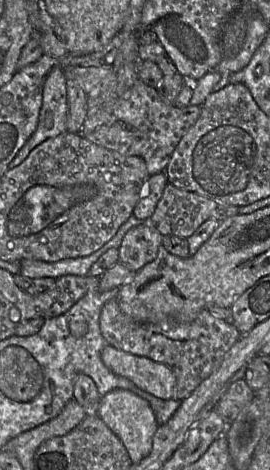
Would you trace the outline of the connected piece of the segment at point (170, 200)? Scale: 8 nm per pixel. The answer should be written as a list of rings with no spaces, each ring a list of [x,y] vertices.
[[[168,183],[148,223],[163,236],[188,238],[208,219],[223,221],[237,214],[240,214],[237,206],[226,206]]]

